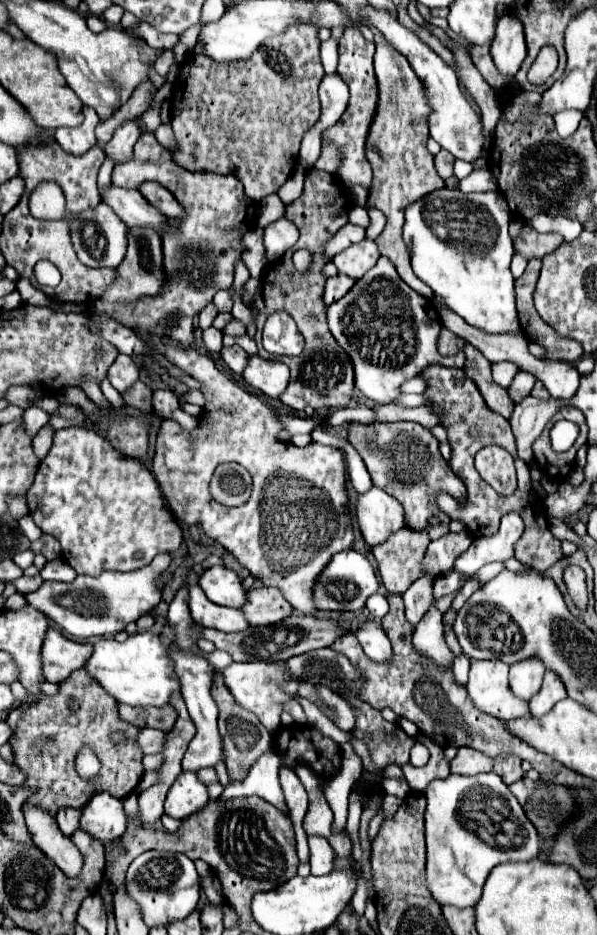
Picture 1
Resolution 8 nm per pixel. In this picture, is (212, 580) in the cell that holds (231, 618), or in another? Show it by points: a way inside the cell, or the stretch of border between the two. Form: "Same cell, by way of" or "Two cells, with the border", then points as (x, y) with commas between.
Two cells, with the border (199, 585), (212, 603), (224, 607), (240, 608)

